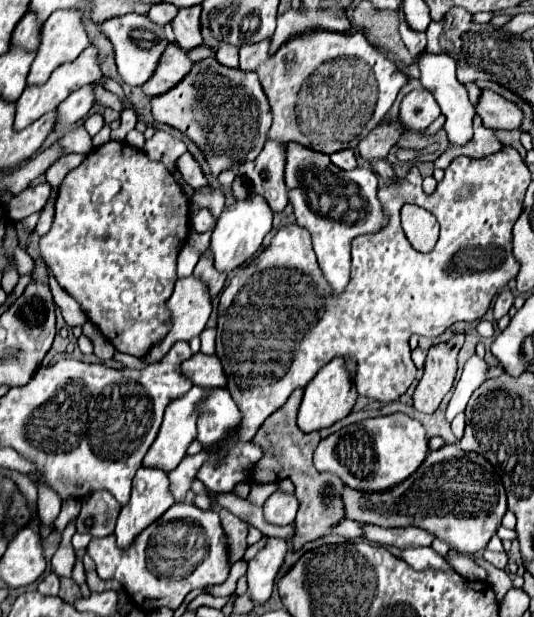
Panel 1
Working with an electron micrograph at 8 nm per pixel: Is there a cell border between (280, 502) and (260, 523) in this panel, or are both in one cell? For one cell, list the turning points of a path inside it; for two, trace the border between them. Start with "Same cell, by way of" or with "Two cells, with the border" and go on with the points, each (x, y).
Two cells, with the border (263, 508), (264, 517), (266, 518), (266, 521), (268, 523), (273, 523), (274, 525), (279, 526), (288, 526), (293, 524)

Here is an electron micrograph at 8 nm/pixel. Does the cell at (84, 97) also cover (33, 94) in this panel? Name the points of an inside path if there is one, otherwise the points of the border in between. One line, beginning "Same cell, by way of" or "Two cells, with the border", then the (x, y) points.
Two cells, with the border (57, 110), (58, 105), (76, 89), (89, 84), (96, 85)

